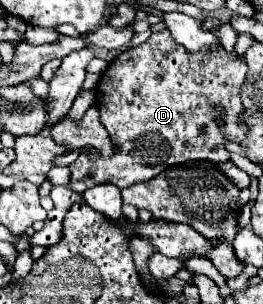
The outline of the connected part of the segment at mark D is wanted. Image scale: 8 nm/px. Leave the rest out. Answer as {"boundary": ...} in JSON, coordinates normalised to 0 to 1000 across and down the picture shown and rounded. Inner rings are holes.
{"boundary":[[[624,95],[608,109],[578,109],[570,128],[555,141],[540,141],[532,155],[510,155],[510,161],[487,161],[471,168],[456,188],[441,188],[441,201],[426,201],[411,214],[411,227],[380,247],[380,273],[365,286],[365,352],[380,359],[380,398],[395,405],[395,418],[411,424],[418,451],[426,451],[426,470],[449,477],[449,490],[433,490],[433,510],[418,523],[342,523],[342,490],[327,503],[312,503],[289,536],[266,543],[274,556],[274,582],[266,582],[266,622],[281,622],[289,635],[319,635],[327,622],[357,615],[357,609],[380,609],[380,602],[433,602],[449,615],[487,615],[487,609],[510,609],[510,602],[548,602],[548,595],[570,595],[578,582],[593,582],[601,569],[616,569],[631,549],[654,549],[654,543],[684,543],[684,536],[722,536],[722,530],[798,530],[798,536],[844,536],[844,530],[867,530],[875,523],[875,503],[852,490],[852,470],[844,457],[875,457],[905,477],[920,477],[920,464],[935,457],[935,411],[920,411],[905,398],[913,372],[920,372],[920,326],[913,326],[913,286],[920,286],[920,266],[935,260],[935,207],[920,194],[905,194],[897,181],[867,174],[859,161],[848,158],[848,168],[825,168],[825,188],[776,188],[776,174],[722,174],[707,168],[692,148],[677,148],[646,109]],[[814,345],[844,345],[859,359],[859,372],[844,378],[859,418],[852,431],[837,431],[837,418],[814,405],[814,385],[829,372],[814,372]]]}

